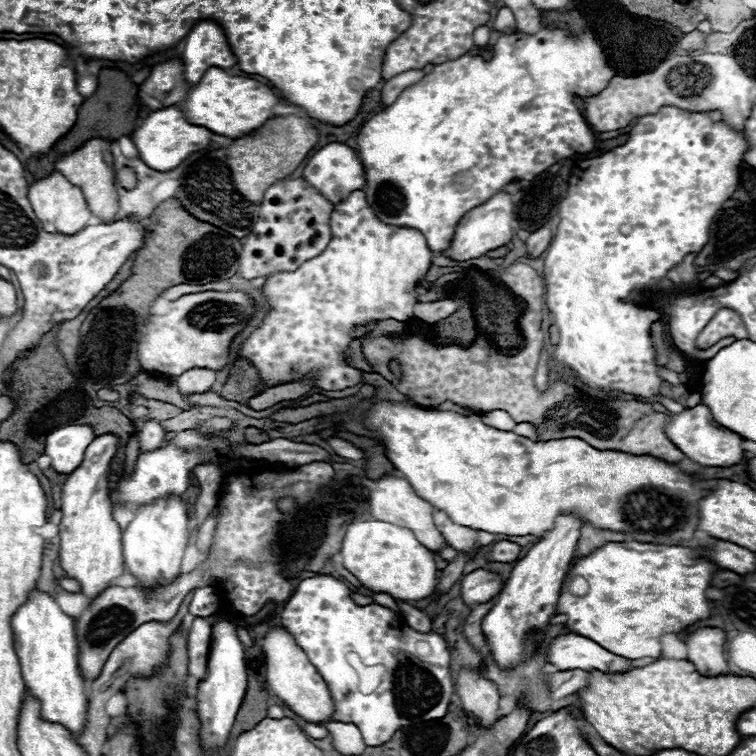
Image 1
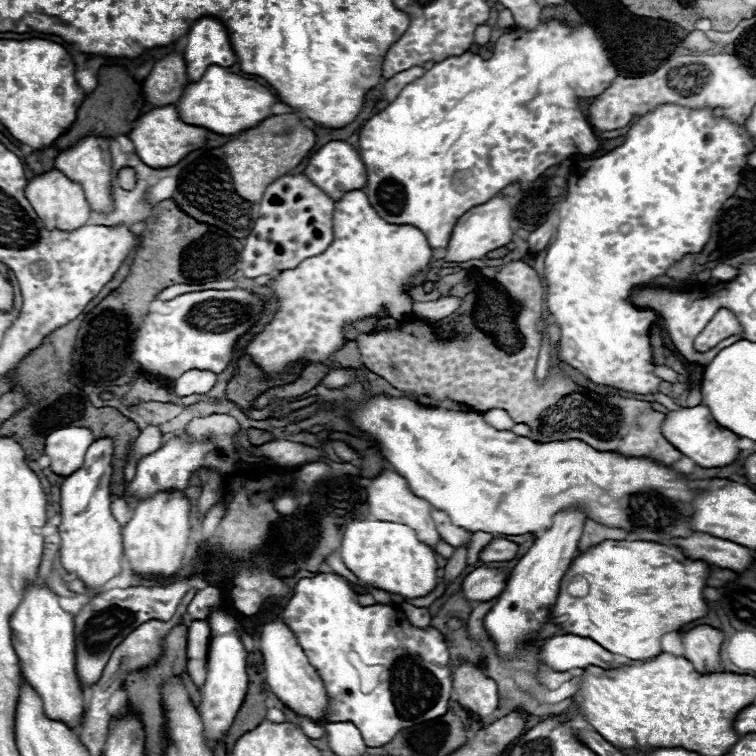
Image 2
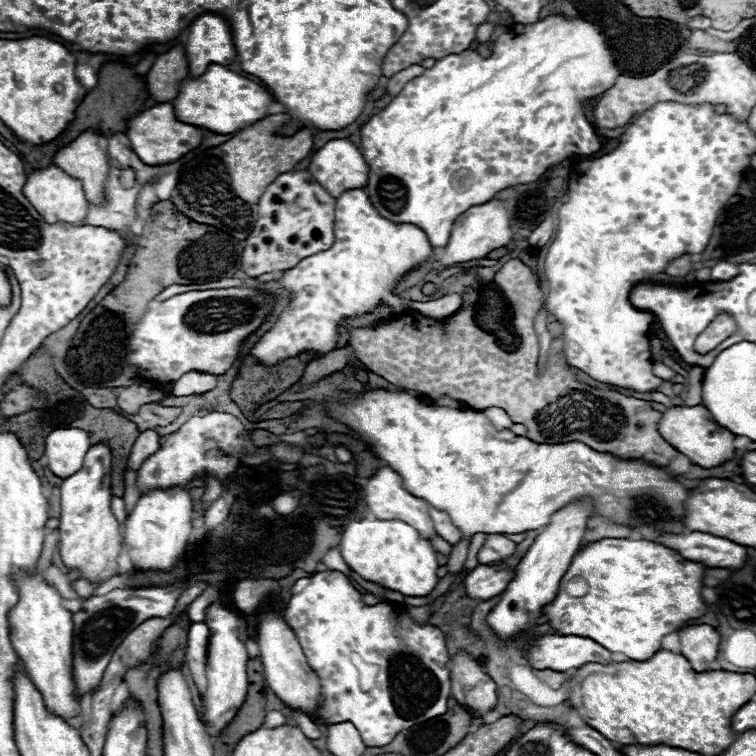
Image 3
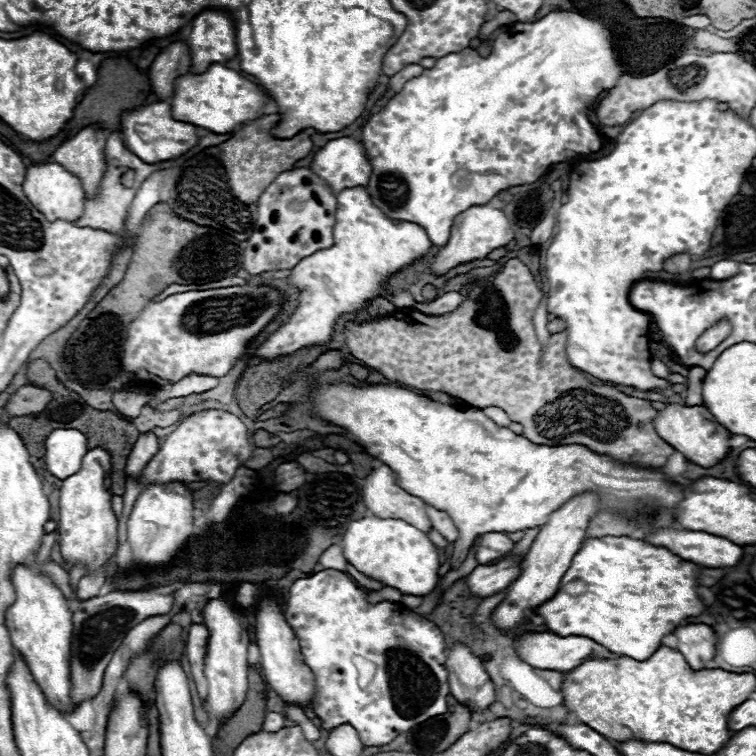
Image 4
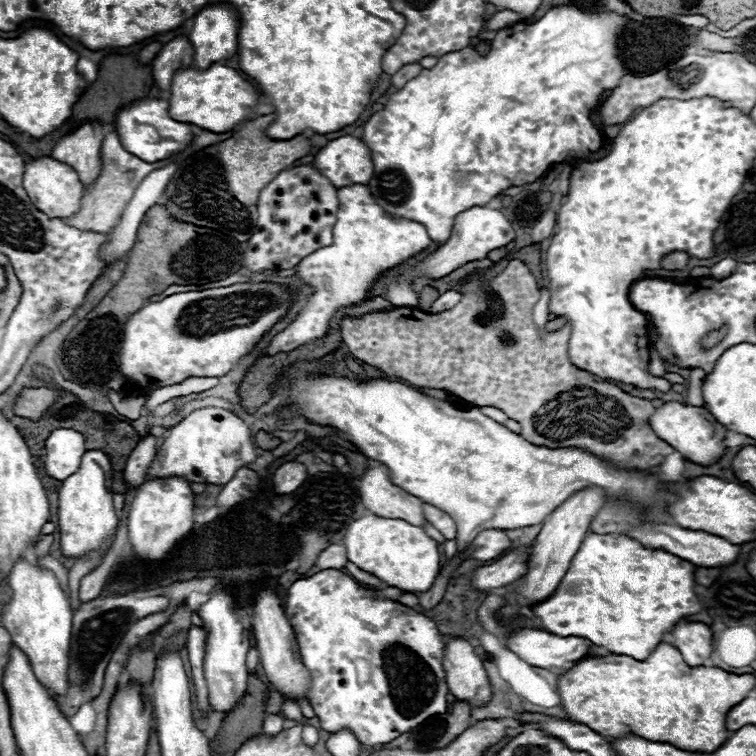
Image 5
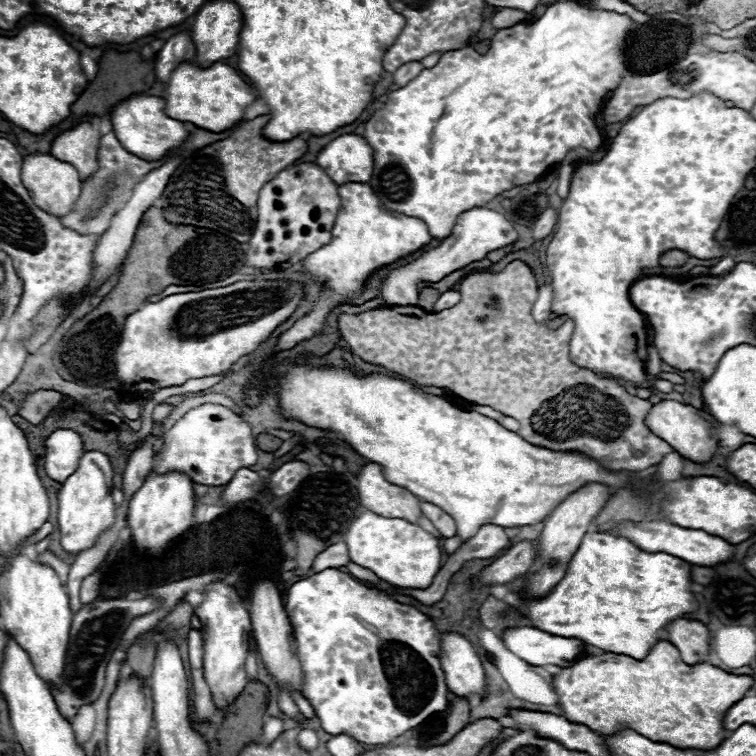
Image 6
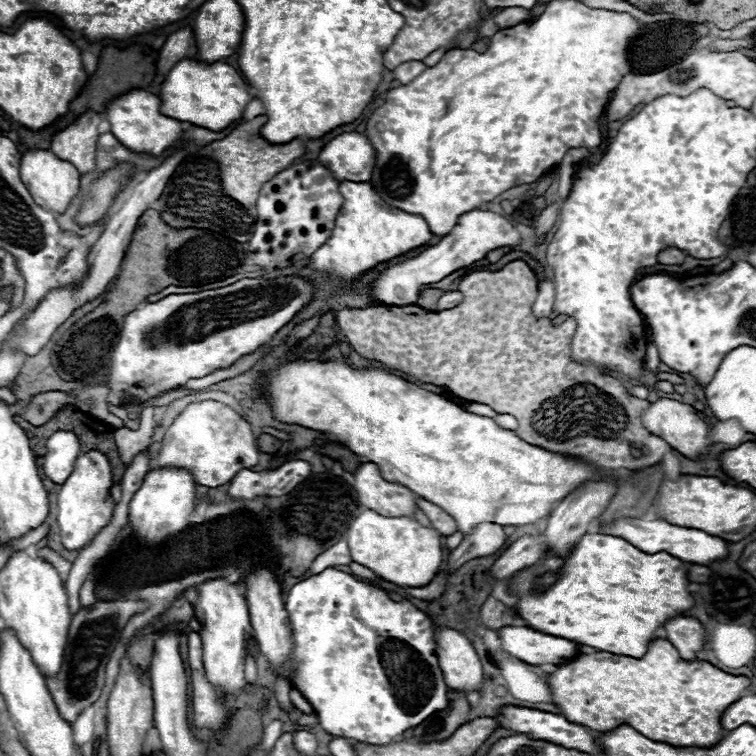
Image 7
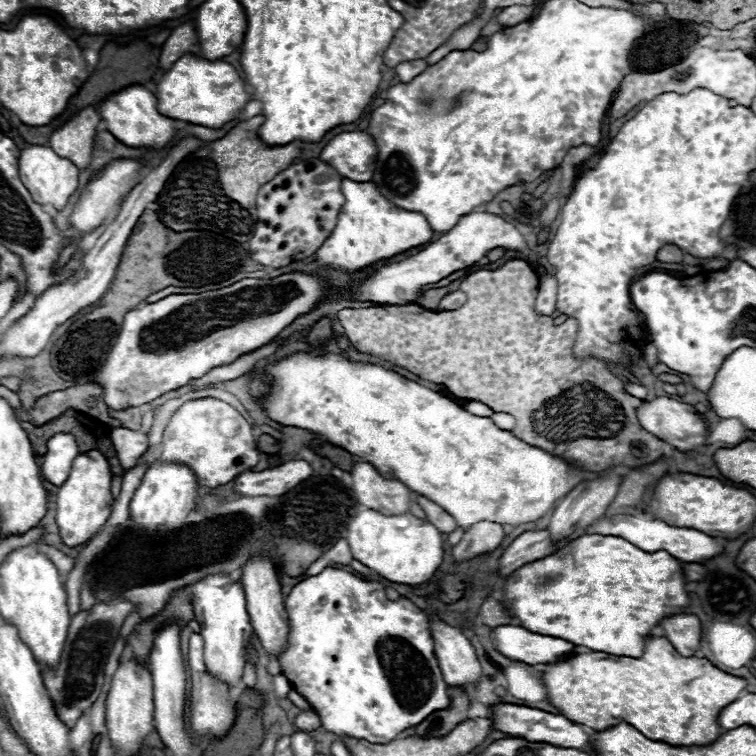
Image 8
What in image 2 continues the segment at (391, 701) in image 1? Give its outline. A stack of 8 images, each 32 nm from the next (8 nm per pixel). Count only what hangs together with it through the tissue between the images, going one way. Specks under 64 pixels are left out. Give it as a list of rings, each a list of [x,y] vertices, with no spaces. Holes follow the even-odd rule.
[[[320,572],[314,578],[298,580],[282,612],[282,620],[294,632],[308,662],[324,682],[328,694],[326,722],[352,722],[360,730],[366,746],[384,746],[400,730],[446,714],[452,678],[448,668],[450,654],[440,630],[412,626],[406,614],[394,606],[362,606],[348,580],[334,572]]]

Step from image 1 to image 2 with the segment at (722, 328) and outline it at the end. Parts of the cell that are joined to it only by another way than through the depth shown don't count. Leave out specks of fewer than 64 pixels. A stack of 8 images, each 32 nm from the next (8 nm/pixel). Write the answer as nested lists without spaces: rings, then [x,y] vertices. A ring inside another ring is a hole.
[[[720,310],[716,318],[698,334],[694,344],[700,346],[702,352],[708,352],[710,348],[714,348],[718,342],[722,342],[732,334],[740,334],[740,324],[732,312]]]

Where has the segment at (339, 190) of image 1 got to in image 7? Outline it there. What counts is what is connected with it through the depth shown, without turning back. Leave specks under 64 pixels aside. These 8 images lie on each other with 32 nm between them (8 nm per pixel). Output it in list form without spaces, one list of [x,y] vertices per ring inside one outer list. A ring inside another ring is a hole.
[[[344,132],[322,148],[318,160],[324,162],[340,182],[370,182],[376,164],[376,150],[366,134]]]

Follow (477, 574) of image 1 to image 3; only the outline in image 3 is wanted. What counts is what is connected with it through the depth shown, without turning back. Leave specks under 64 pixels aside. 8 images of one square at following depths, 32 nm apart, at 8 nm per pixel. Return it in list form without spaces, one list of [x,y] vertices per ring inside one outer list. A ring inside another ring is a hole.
[[[504,562],[498,566],[478,566],[476,572],[468,573],[463,584],[466,594],[470,598],[478,598],[478,600],[488,600],[496,594],[500,594],[502,590],[506,590],[508,582],[514,578],[516,568],[506,566]]]

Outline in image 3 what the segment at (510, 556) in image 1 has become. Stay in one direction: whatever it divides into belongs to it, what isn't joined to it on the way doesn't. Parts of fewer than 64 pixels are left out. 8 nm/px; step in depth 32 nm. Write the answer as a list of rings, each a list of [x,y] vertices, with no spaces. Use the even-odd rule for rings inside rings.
[[[488,534],[484,546],[478,552],[478,562],[480,564],[490,564],[490,562],[500,562],[506,560],[508,556],[514,554],[516,544],[508,540],[504,534]]]

